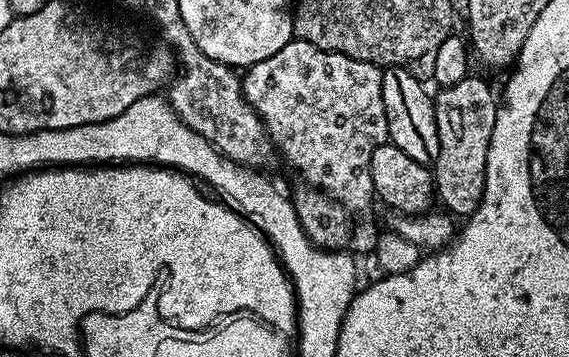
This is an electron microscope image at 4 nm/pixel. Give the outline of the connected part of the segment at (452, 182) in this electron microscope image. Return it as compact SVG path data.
M469 75L462 83L443 86L434 97L438 127L438 159L434 166L434 193L449 214L467 219L480 206L486 183L486 159L496 122L498 97L480 77Z

